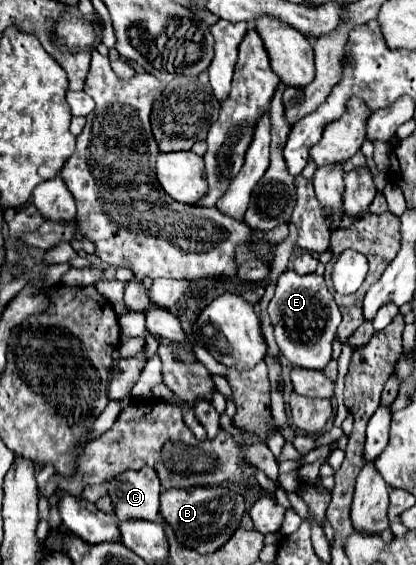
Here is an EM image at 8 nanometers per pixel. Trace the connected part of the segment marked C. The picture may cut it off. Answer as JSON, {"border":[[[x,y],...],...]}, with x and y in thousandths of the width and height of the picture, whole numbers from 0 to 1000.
{"border":[[[363,827],[334,834],[300,834],[262,851],[262,880],[286,922],[349,919],[373,922],[382,915],[387,855]]]}

